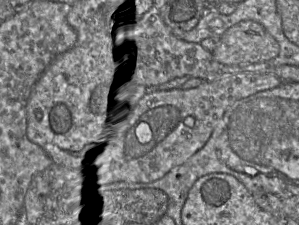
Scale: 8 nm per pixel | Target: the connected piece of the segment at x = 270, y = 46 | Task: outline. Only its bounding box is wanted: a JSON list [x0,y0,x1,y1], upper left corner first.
[212,21,279,66]

